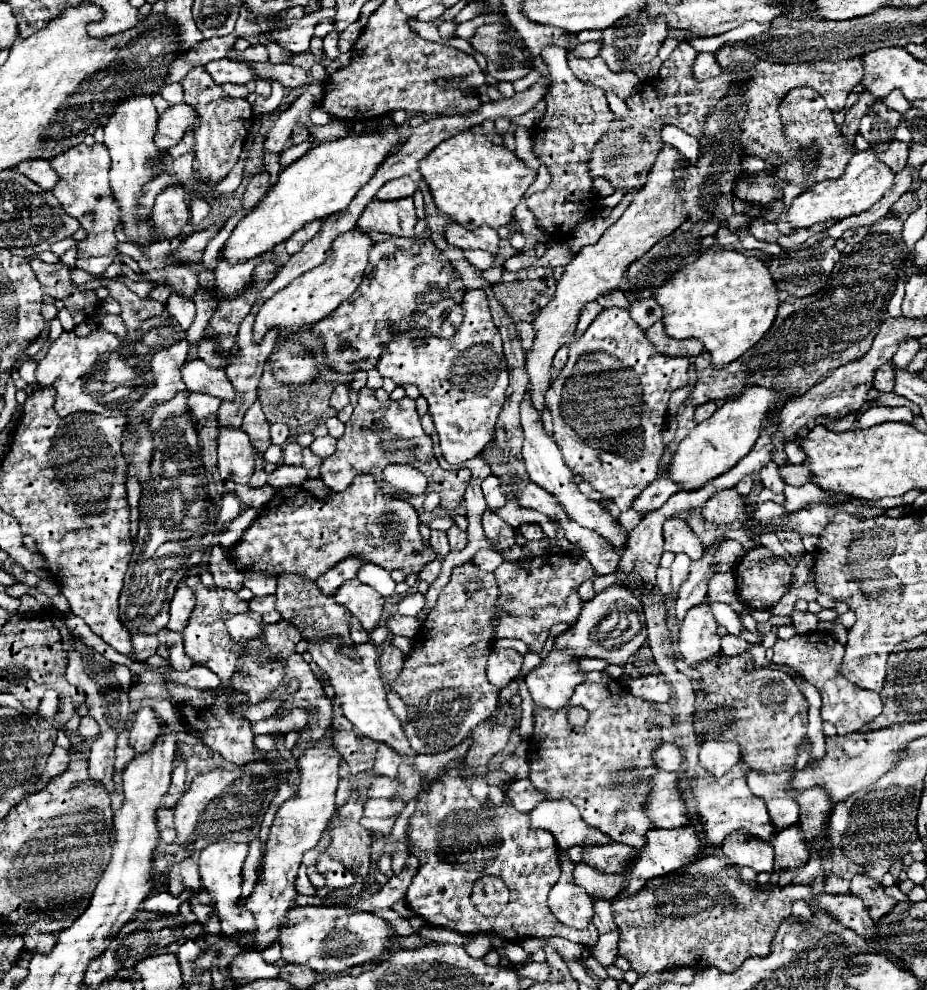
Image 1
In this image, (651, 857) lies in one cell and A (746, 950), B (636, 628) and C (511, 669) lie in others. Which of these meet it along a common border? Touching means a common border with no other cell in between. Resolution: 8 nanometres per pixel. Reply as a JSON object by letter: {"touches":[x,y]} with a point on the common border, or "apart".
{"A":{"touches":[660,876]},"B":"apart","C":"apart"}

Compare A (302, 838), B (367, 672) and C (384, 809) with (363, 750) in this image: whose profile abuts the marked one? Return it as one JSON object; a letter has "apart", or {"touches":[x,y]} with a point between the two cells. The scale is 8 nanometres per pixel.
{"A":{"touches":[335,747]},"B":{"touches":[366,736]},"C":"apart"}

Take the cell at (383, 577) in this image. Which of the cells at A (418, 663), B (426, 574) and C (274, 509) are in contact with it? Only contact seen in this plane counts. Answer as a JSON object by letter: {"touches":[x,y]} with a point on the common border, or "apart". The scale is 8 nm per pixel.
{"A":"apart","B":"apart","C":{"touches":[378,565]}}

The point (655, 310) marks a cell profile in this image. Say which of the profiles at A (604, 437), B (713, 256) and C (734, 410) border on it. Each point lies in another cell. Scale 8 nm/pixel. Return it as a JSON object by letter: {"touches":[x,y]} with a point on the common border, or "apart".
{"A":{"touches":[634,322]},"B":{"touches":[659,306]},"C":"apart"}

